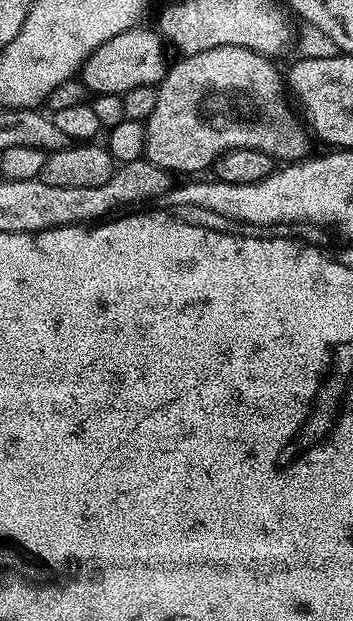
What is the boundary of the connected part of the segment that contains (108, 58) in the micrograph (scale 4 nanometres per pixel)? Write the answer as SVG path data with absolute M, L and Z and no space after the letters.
M137 27L130 31L122 31L122 35L114 35L102 47L98 47L84 60L82 80L89 94L123 95L134 87L143 85L159 86L170 64L170 56L164 50L166 41L155 28Z

